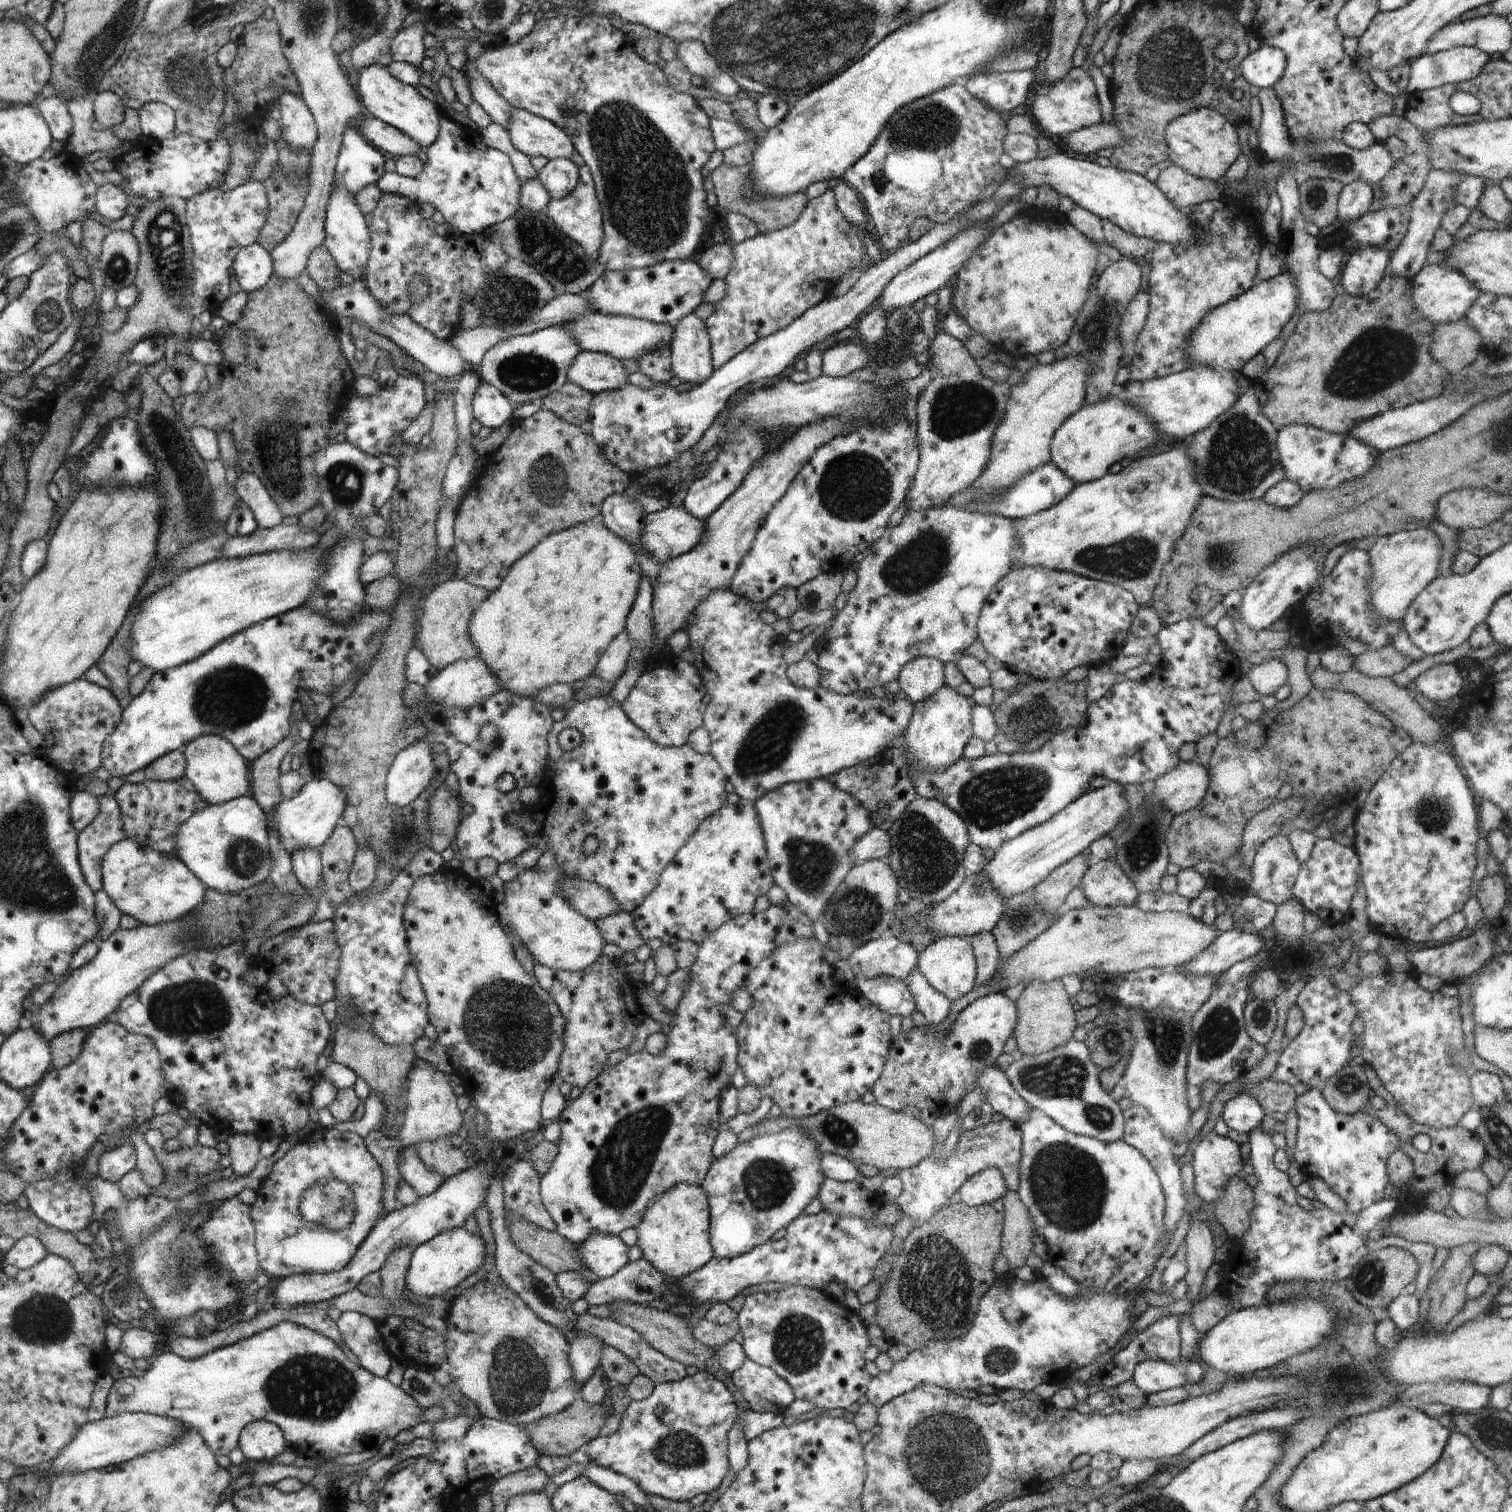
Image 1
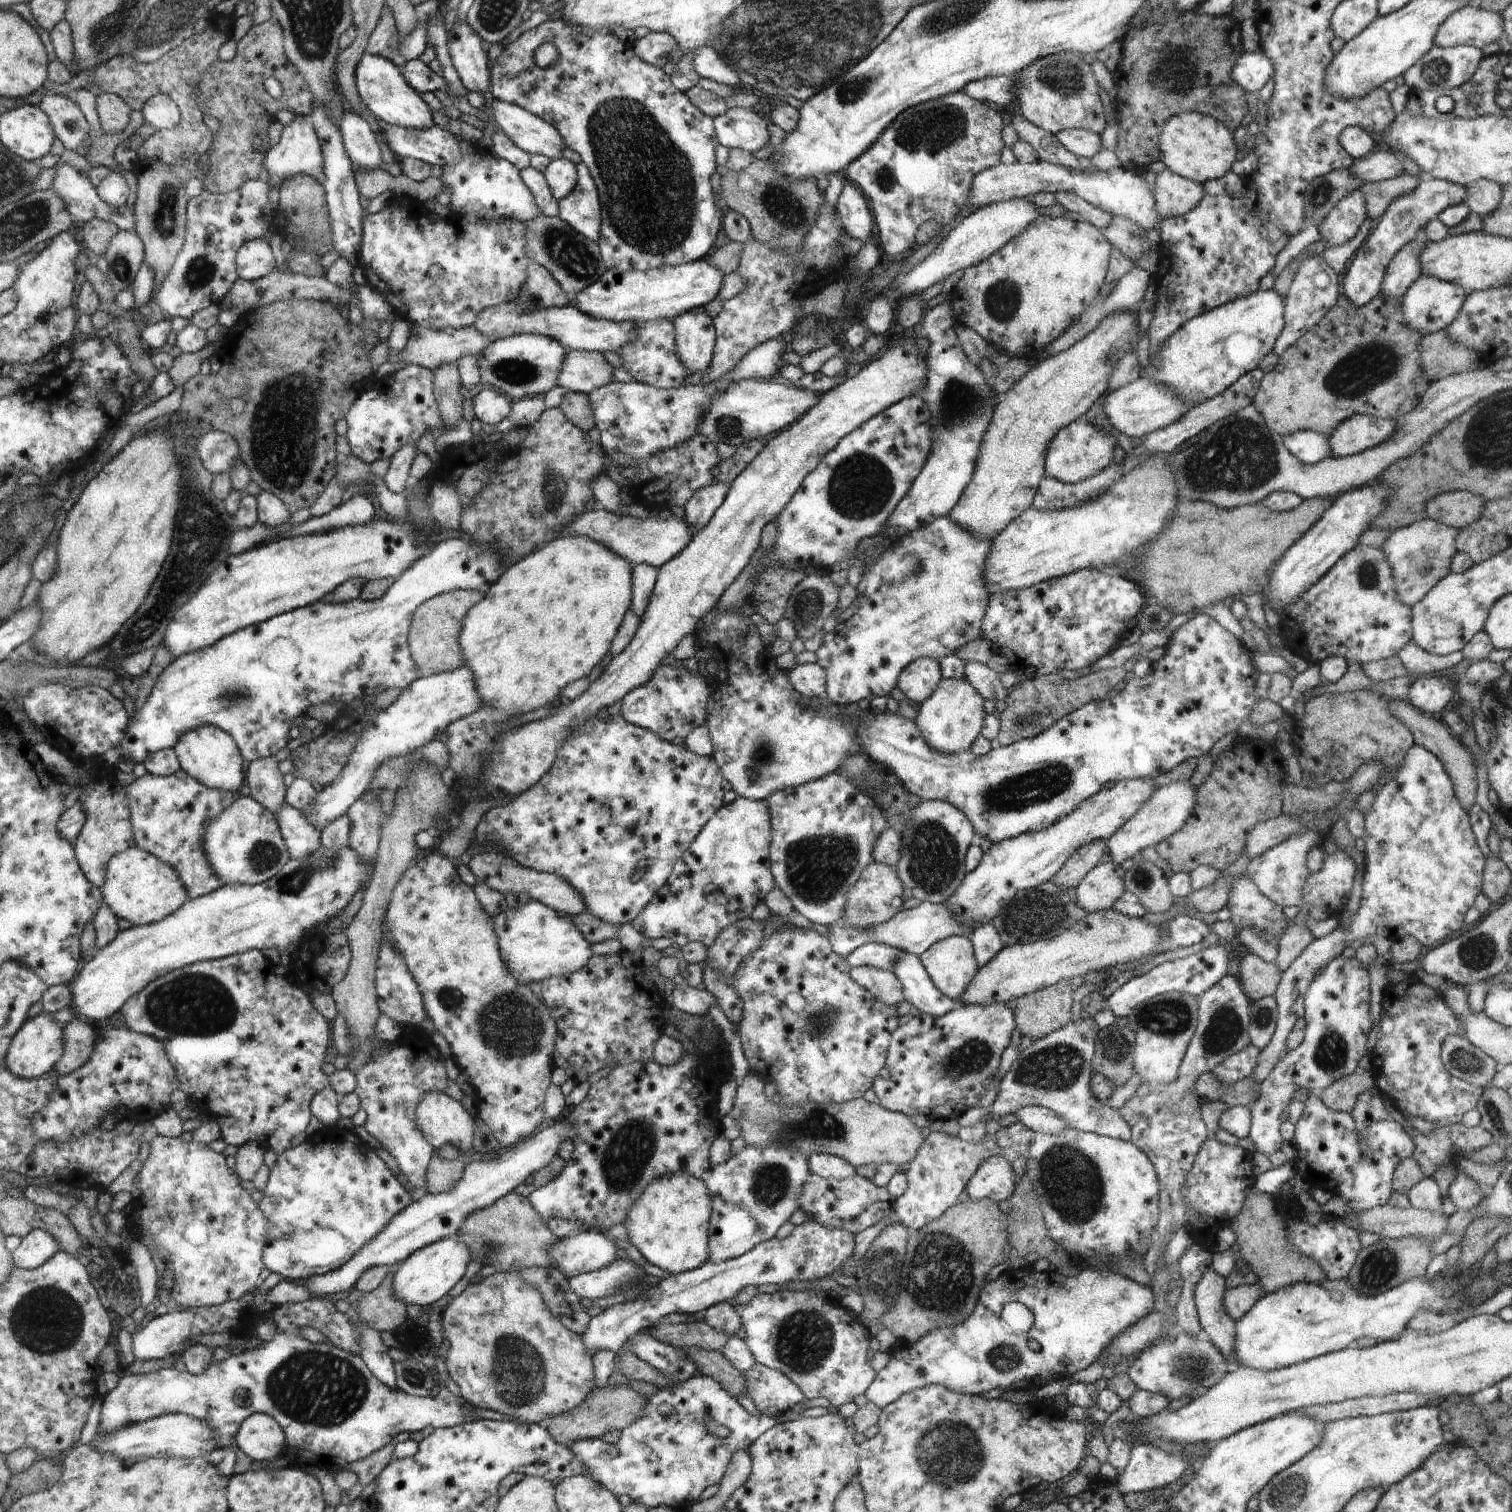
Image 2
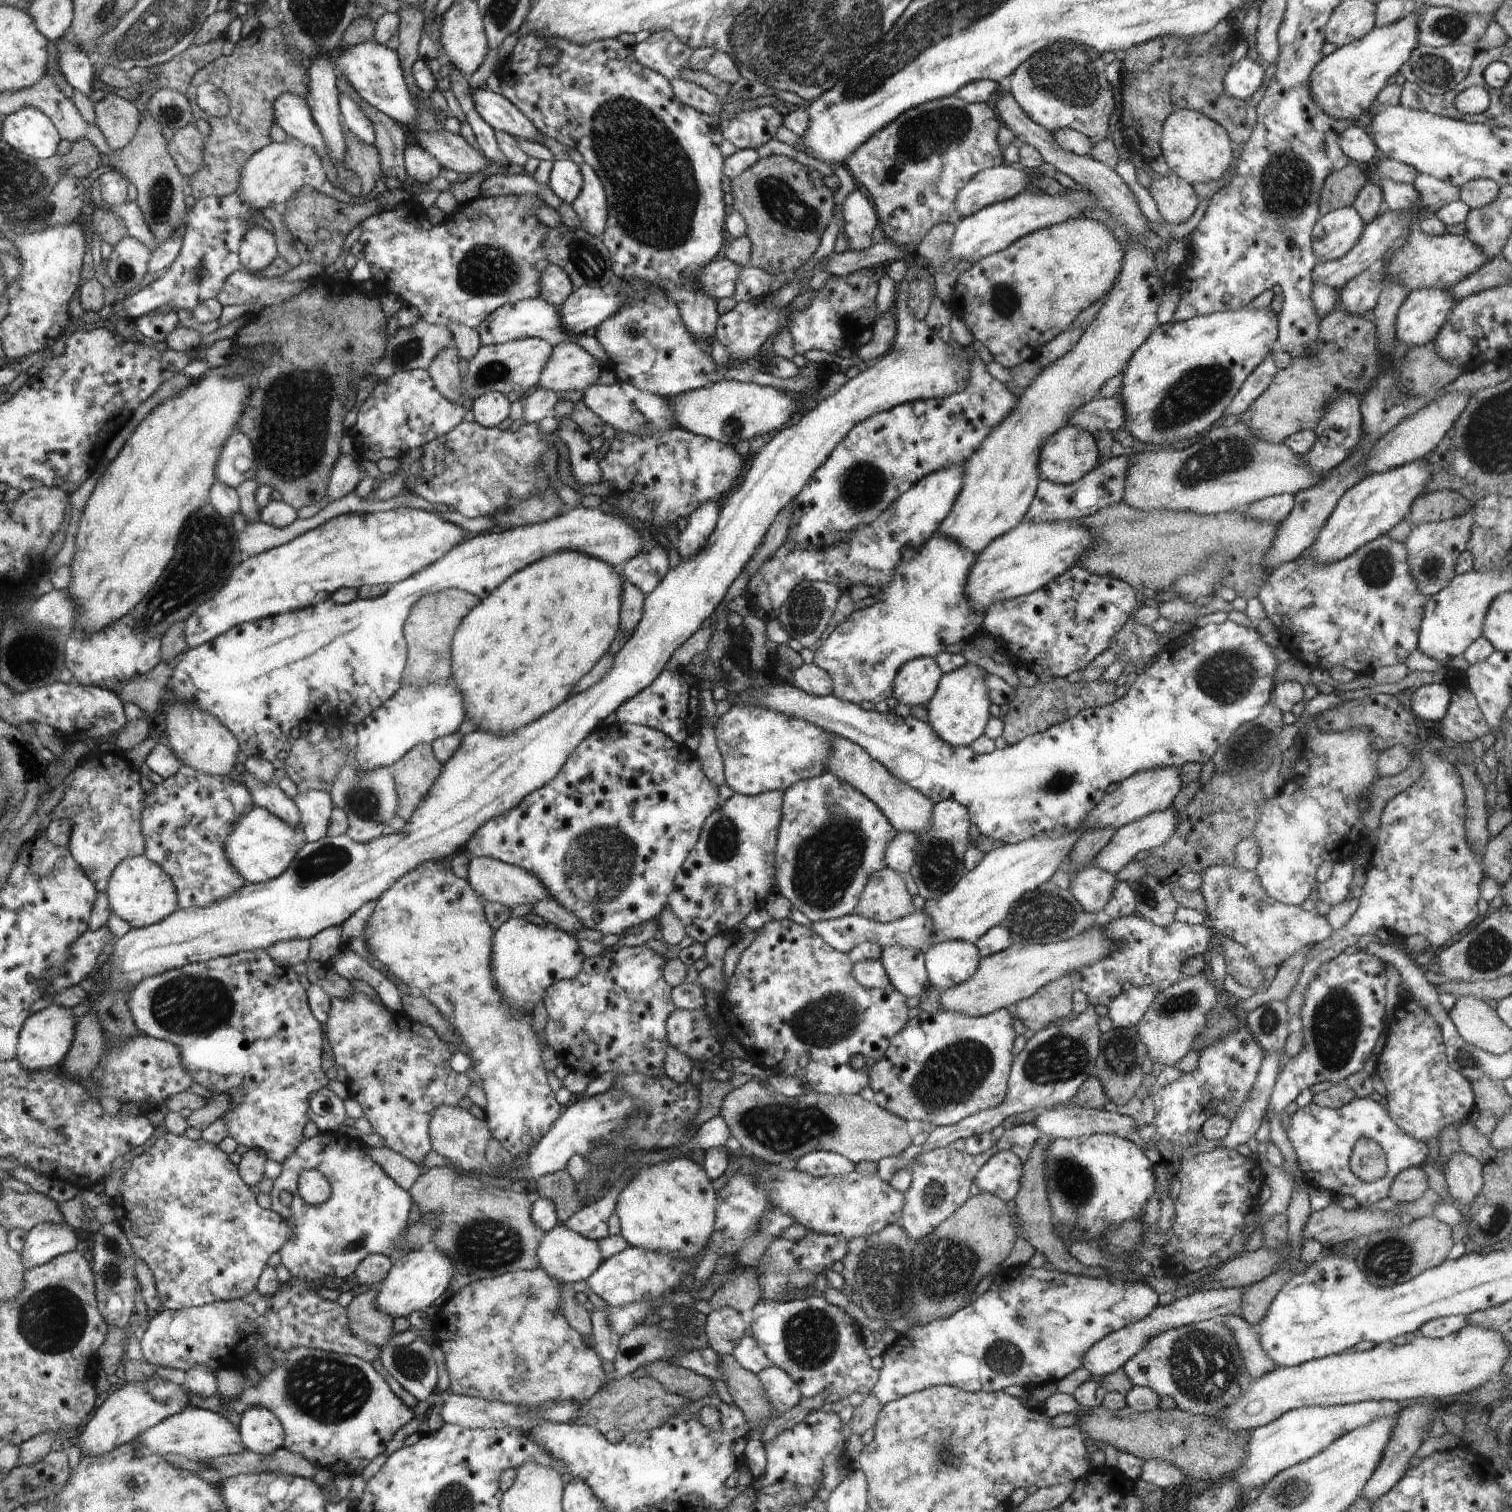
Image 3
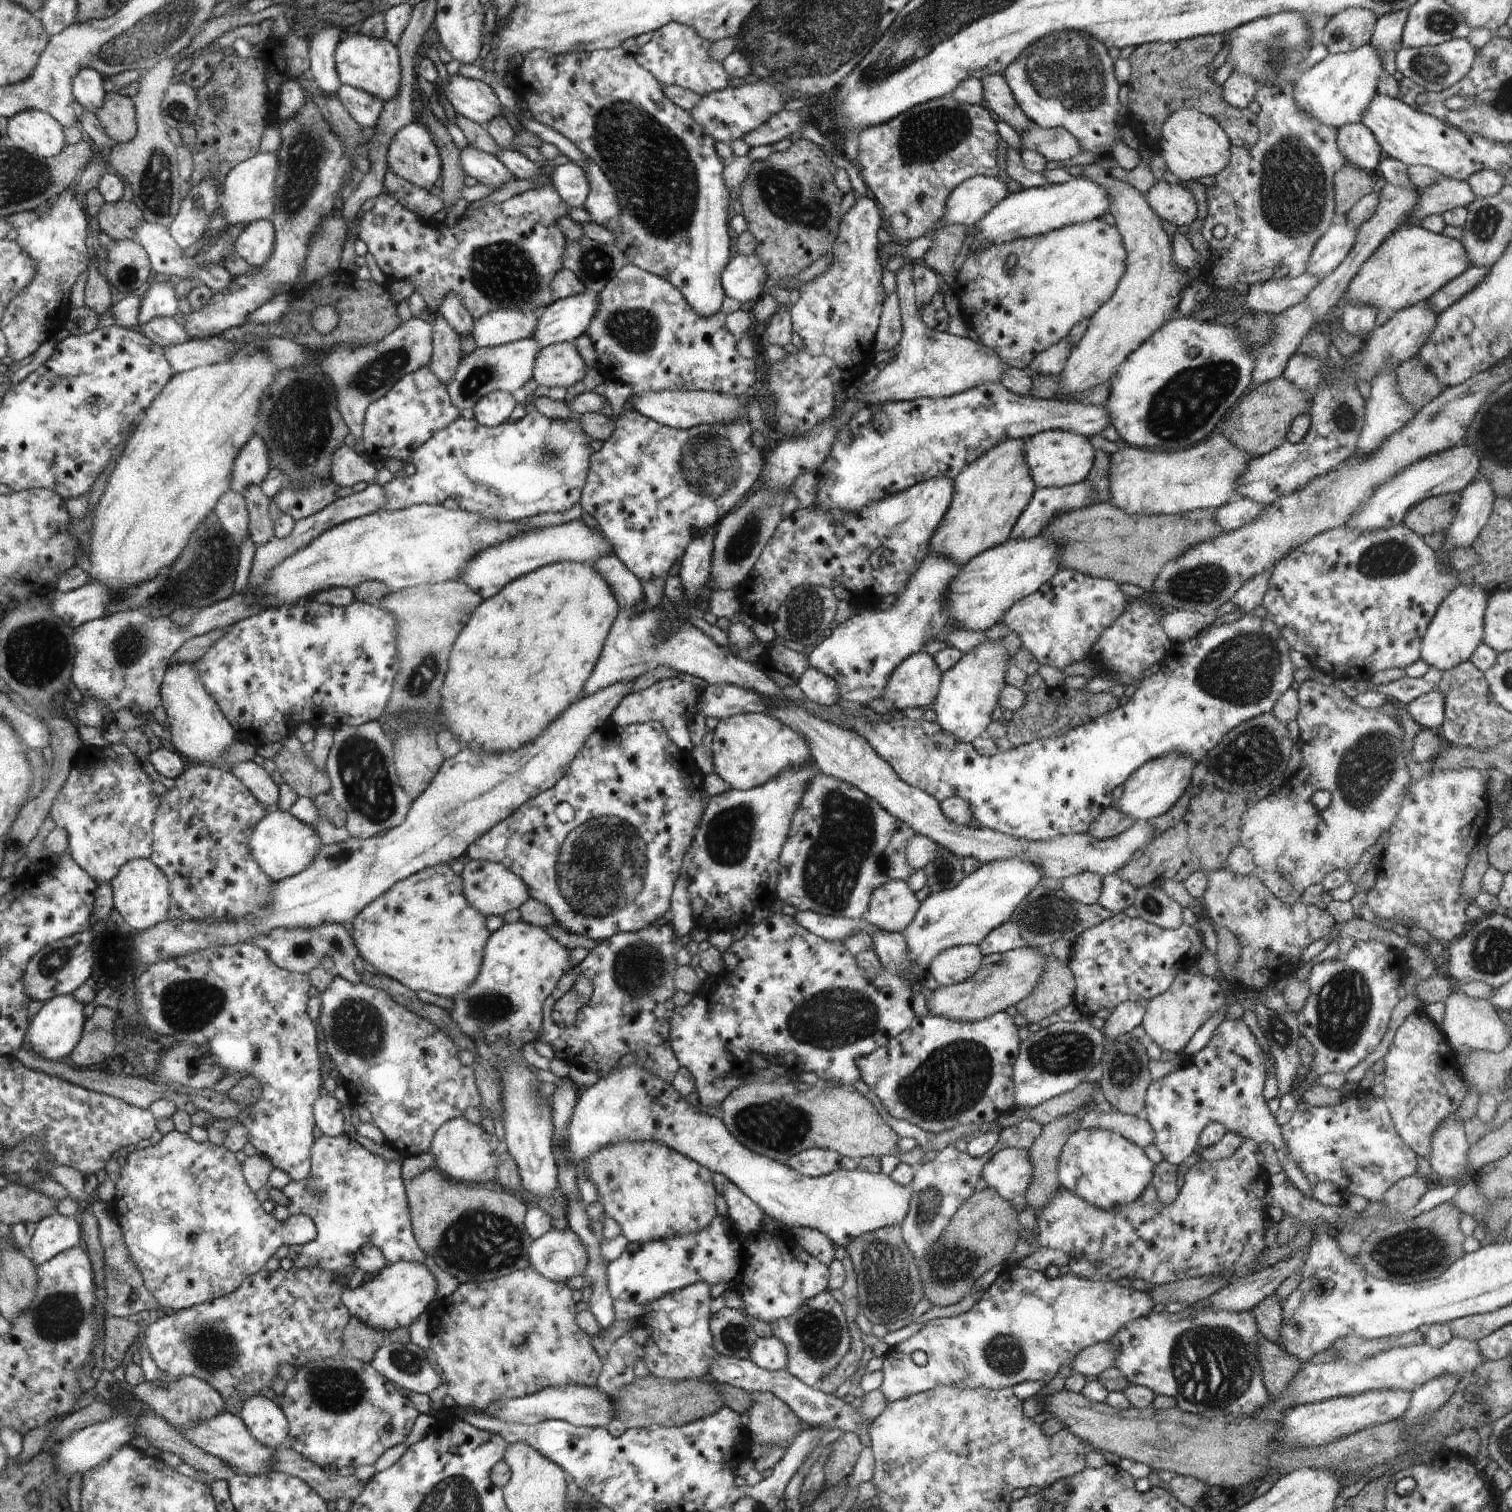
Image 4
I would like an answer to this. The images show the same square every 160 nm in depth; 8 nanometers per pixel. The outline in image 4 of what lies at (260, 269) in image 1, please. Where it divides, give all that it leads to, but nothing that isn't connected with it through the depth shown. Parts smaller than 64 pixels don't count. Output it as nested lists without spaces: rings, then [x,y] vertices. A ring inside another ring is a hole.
[[[258,219],[246,225],[235,239],[235,252],[252,267],[262,267],[275,248],[275,227],[270,219]]]

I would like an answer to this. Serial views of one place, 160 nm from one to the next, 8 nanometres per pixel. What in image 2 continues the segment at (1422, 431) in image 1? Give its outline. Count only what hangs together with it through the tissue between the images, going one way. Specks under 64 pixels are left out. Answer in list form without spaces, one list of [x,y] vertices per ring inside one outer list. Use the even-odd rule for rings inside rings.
[[[1352,415],[1327,438],[1332,456],[1347,457],[1374,448],[1395,435],[1395,420]]]

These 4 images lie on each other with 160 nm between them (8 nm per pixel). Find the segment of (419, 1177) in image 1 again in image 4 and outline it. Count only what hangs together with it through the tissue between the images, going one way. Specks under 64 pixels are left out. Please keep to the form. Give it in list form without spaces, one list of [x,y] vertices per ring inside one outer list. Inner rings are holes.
[[[335,974],[331,980],[330,986],[321,992],[322,1010],[318,1022],[321,1031],[324,1032],[324,1042],[326,1042],[326,1052],[334,1061],[334,1066],[340,1073],[340,1076],[347,1078],[346,1088],[351,1104],[362,1105],[371,1112],[372,1122],[384,1134],[387,1143],[392,1146],[401,1157],[411,1157],[414,1155],[422,1155],[431,1150],[431,1143],[434,1141],[435,1132],[447,1123],[450,1119],[462,1117],[464,1110],[468,1106],[478,1108],[483,1103],[480,1100],[480,1094],[476,1088],[476,1082],[473,1070],[458,1060],[458,1046],[452,1042],[451,1036],[441,1028],[438,1028],[431,1020],[421,1017],[419,1014],[412,1012],[411,1009],[404,1008],[384,989],[376,988],[372,985],[364,984],[362,981],[352,983],[340,974]]]

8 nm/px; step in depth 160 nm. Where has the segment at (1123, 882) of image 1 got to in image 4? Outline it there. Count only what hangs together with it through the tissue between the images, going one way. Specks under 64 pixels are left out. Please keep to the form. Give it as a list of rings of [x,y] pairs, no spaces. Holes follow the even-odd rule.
[[[1092,871],[1066,877],[1062,882],[1063,891],[1076,902],[1096,905],[1102,890],[1103,877]]]

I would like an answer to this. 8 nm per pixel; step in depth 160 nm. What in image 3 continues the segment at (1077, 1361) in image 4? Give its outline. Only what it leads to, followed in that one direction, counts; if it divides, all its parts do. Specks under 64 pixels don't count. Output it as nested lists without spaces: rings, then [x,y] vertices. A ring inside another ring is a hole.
[[[1207,1287],[1204,1290],[1196,1291],[1181,1299],[1175,1299],[1169,1305],[1157,1305],[1156,1308],[1142,1320],[1128,1324],[1120,1330],[1108,1333],[1096,1344],[1093,1344],[1083,1356],[1083,1368],[1086,1368],[1094,1376],[1104,1376],[1123,1368],[1153,1336],[1171,1328],[1183,1327],[1192,1323],[1210,1319],[1220,1319],[1226,1315],[1241,1314],[1241,1295],[1248,1287],[1230,1287],[1227,1289],[1214,1289]]]

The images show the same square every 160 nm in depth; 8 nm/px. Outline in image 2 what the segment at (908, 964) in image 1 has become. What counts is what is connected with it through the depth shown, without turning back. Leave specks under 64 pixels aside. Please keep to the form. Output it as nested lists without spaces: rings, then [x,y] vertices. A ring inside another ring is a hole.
[[[864,943],[845,959],[851,967],[871,966],[893,972],[896,957],[902,951],[882,943]]]

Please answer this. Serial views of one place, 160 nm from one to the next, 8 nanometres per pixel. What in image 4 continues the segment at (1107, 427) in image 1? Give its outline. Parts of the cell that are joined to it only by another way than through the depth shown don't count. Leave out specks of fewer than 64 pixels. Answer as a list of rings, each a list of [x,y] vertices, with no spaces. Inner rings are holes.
[[[1065,430],[1042,431],[1024,441],[1024,453],[1037,487],[1065,487],[1086,480],[1095,450],[1087,436]]]

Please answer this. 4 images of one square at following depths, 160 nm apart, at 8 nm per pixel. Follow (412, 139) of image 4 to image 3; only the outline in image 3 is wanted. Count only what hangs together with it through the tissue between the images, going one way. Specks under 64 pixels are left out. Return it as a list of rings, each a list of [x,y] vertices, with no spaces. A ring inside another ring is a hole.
[[[408,141],[403,154],[403,161],[414,184],[428,184],[440,172],[439,160],[436,160],[431,152],[426,151],[418,143]]]

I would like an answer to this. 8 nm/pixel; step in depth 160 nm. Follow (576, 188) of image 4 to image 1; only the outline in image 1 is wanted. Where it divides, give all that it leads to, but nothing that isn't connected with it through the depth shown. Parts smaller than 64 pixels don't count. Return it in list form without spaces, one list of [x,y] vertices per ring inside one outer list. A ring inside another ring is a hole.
[[[549,159],[538,177],[552,199],[561,199],[576,188],[579,167],[570,159]]]

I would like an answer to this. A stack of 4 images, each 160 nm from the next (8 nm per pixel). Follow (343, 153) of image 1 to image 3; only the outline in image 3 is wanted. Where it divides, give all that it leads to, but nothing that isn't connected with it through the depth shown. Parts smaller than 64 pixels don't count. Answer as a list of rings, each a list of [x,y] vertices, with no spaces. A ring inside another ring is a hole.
[[[339,93],[339,111],[345,130],[356,135],[362,142],[374,145],[375,130],[372,121],[355,100],[344,93]]]

